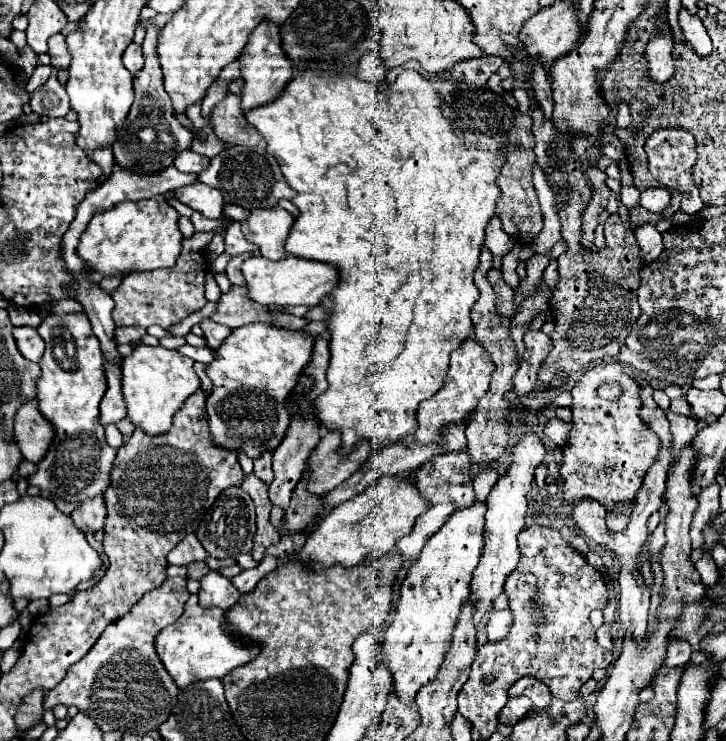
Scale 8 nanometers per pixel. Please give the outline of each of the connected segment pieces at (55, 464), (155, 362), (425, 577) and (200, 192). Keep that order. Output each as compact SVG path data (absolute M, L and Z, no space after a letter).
M84 313L48 315L42 319L38 333L46 343L46 351L40 359L42 373L36 381L36 399L40 413L54 425L56 439L48 455L38 463L38 471L28 479L30 485L48 491L52 499L64 499L78 505L80 501L104 493L116 455L106 443L104 427L98 425L98 405L106 393L104 355Z
M138 343L134 351L122 361L122 395L128 407L128 419L134 427L144 429L146 433L164 433L172 425L174 413L180 405L200 389L200 379L192 369L194 361L180 355L178 351L164 349L162 345L150 347Z
M478 501L468 509L456 511L442 525L442 529L428 539L420 557L412 563L406 579L402 581L400 601L396 605L396 611L392 613L392 621L388 625L388 629L382 635L382 657L384 657L388 671L392 673L396 697L408 707L414 705L414 697L420 691L420 687L426 685L428 681L434 681L434 677L452 645L452 633L454 633L454 627L456 627L456 621L460 615L460 607L470 595L472 571L474 571L476 563L480 561L480 553L484 547L484 537L482 537L484 513L486 513L486 505L482 505Z
M204 183L180 187L180 189L176 189L176 197L184 205L192 207L194 211L200 211L202 215L206 215L210 219L220 219L222 217L222 205L224 205L222 195L216 189L212 189Z

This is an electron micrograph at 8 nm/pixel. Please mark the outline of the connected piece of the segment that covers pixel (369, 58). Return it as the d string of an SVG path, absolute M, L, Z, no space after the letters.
M372 51L370 55L366 55L362 61L360 61L360 69L356 71L358 79L362 81L368 81L368 83L382 83L384 77L386 77L386 67L382 63L382 59L378 57L376 51Z

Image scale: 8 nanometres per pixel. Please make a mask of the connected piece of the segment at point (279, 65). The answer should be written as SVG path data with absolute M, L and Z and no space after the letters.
M262 21L254 31L248 41L248 45L240 53L240 69L242 69L242 79L244 79L244 89L242 89L242 103L240 109L242 113L252 111L256 107L268 105L274 99L278 99L288 85L288 81L294 77L294 65L284 57L284 51L280 49L280 33L274 23Z

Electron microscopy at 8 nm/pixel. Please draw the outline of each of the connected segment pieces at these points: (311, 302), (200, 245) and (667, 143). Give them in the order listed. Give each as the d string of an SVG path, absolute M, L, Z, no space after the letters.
M256 255L246 257L242 263L242 275L246 279L248 297L264 307L272 307L272 305L314 307L334 289L334 285L338 285L336 267L328 263L316 263L316 261L292 257L292 255L286 255L280 261L270 261L270 259L256 257Z
M194 233L192 239L182 243L182 253L172 269L156 269L150 273L130 273L122 279L118 289L112 293L116 307L114 307L114 323L134 325L134 327L150 327L160 325L162 329L170 329L190 313L200 311L206 305L204 299L204 269L206 261L206 247L212 241L214 233Z
M658 129L648 137L644 149L648 153L648 171L654 175L654 179L657 179L665 188L678 190L682 193L680 209L688 215L702 211L704 203L702 203L698 189L692 181L692 167L698 157L692 133L688 133L684 129Z

